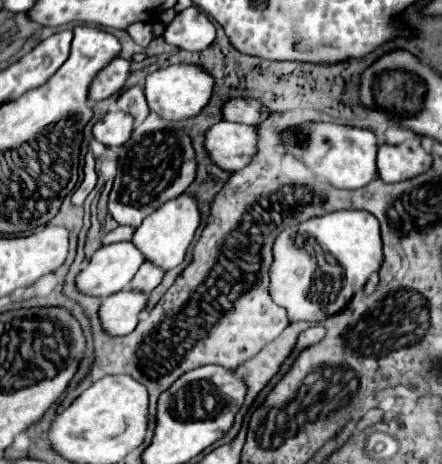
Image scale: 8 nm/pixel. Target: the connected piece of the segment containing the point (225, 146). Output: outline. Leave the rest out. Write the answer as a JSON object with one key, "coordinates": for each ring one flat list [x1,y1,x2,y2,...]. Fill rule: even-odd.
{"coordinates":[[217,122,205,132,205,150,209,158,227,172,245,168,255,154,255,130,253,126]]}

